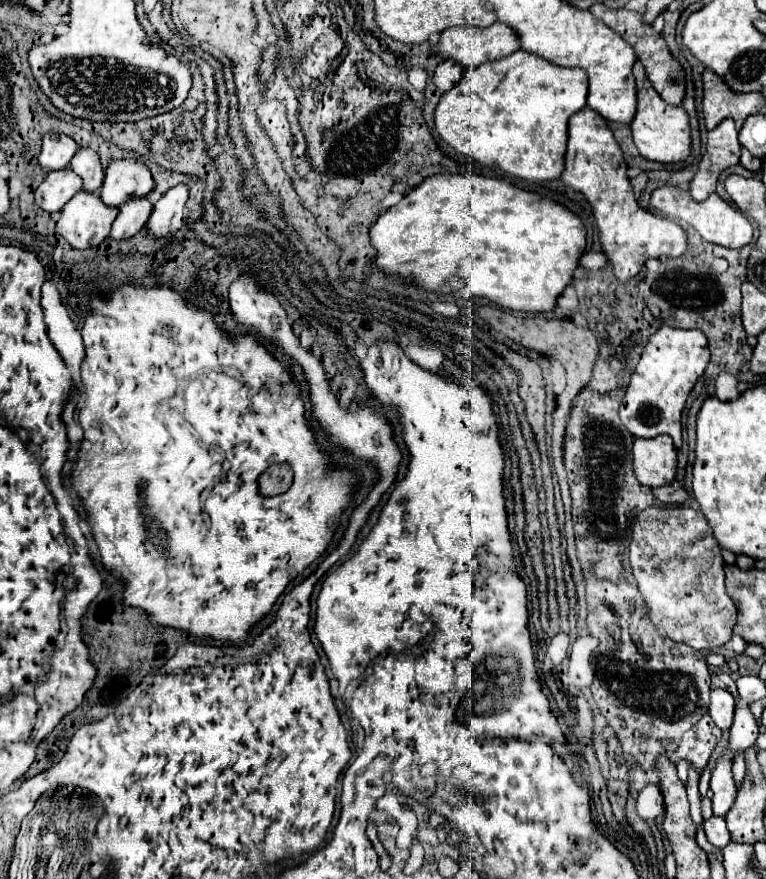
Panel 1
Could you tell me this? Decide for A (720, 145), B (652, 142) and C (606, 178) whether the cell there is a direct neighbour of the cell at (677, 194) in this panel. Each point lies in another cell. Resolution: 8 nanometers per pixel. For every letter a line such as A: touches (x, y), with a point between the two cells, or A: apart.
A: touches (699, 200)
B: apart
C: touches (666, 217)

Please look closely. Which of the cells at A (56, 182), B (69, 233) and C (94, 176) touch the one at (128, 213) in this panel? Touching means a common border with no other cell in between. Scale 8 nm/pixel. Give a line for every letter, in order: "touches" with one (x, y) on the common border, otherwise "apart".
A: apart
B: touches (114, 221)
C: apart

